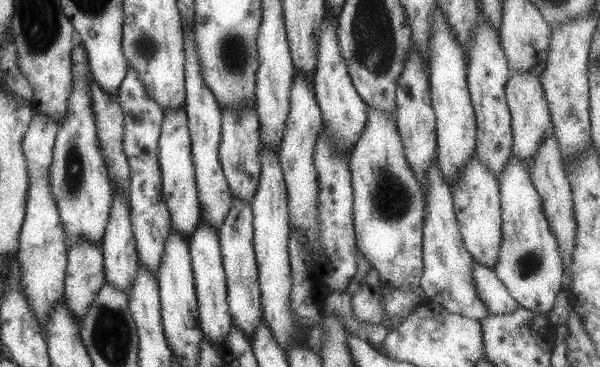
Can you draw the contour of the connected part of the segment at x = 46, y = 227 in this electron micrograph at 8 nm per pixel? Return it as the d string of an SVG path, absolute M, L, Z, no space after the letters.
M34 112L30 124L20 140L20 152L24 156L26 174L28 174L28 189L26 190L26 205L23 222L17 239L17 256L20 268L20 284L26 294L28 306L40 325L46 322L46 314L63 296L63 284L67 264L67 249L64 244L64 226L60 222L60 214L56 202L50 194L50 162L52 148L57 132L57 121L48 118L46 114Z

